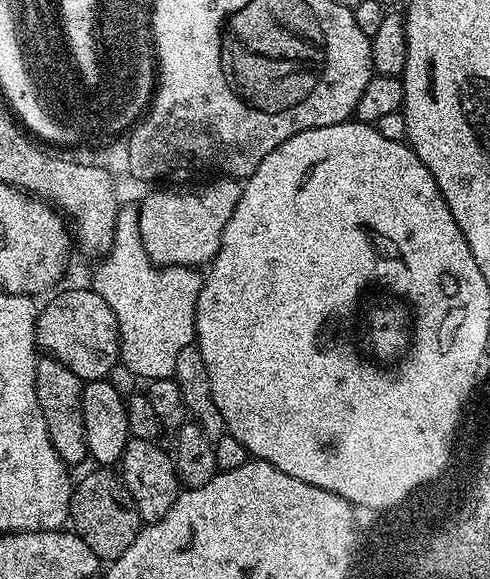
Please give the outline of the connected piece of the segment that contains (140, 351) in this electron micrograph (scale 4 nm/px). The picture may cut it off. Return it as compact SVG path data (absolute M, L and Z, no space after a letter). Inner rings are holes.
M122 205L117 212L115 236L105 257L96 263L97 271L93 274L92 289L115 312L121 337L121 356L119 362L131 370L138 379L172 378L175 372L175 360L183 348L194 345L197 336L197 301L203 281L200 269L191 266L157 266L147 256L143 240L139 236L139 220L134 207Z

